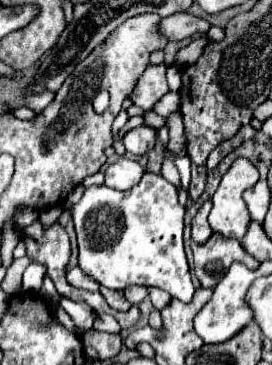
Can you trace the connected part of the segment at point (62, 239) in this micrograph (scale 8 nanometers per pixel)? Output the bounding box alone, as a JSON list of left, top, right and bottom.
[21,222,139,330]

